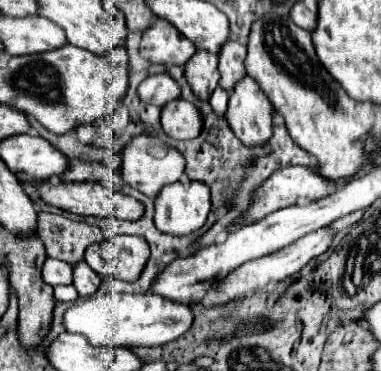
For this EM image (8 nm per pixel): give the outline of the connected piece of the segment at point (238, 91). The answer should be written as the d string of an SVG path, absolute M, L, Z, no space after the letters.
M252 76L232 88L226 122L246 146L262 146L272 136L272 104Z

